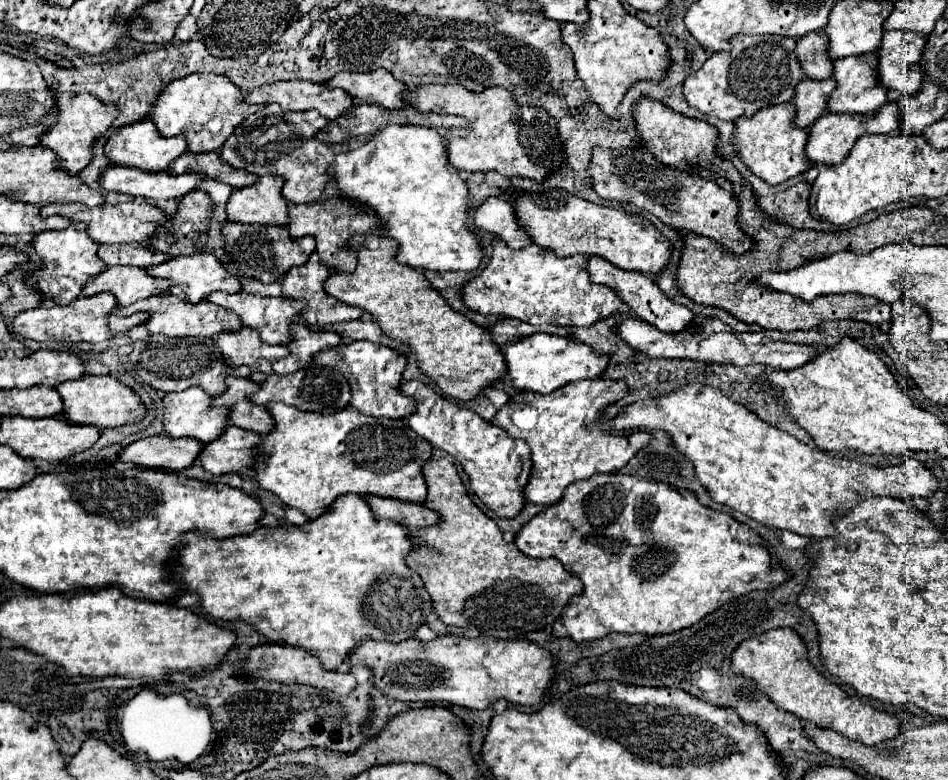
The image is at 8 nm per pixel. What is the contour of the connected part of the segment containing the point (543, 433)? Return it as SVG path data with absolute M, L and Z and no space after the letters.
M579 380L571 382L551 394L533 394L531 404L527 408L537 408L539 418L531 430L521 430L513 424L511 414L519 408L515 402L507 402L501 410L497 410L495 418L491 420L495 426L513 434L513 438L523 438L531 448L531 476L523 488L523 494L529 504L537 506L551 506L561 500L563 490L575 482L591 478L599 472L615 472L623 468L643 446L641 432L627 436L613 435L595 426L599 410L625 398L627 386L619 380Z

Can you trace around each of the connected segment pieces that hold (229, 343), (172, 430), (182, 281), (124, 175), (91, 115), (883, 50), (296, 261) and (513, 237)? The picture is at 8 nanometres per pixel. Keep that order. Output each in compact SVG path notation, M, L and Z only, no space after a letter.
M243 326L239 332L221 332L215 338L215 346L221 350L221 356L229 366L233 366L233 368L243 366L243 364L249 366L251 368L249 380L253 380L253 382L265 380L265 376L255 368L257 360L267 358L273 362L273 360L285 358L289 352L287 346L265 344L259 338L259 334L247 326Z
M187 388L183 392L171 392L163 396L163 428L171 438L195 438L203 444L219 438L223 428L229 426L227 408L211 408L211 396L201 388Z
M195 254L195 256L177 256L177 258L171 258L163 264L157 264L157 266L151 266L147 268L147 274L151 276L161 276L165 280L171 280L173 286L169 290L165 290L167 294L175 294L179 296L181 300L185 302L191 302L191 304L197 304L201 302L207 294L215 292L215 290L223 290L223 292L239 292L239 280L235 276L231 276L223 264L217 262L217 258L213 254Z
M109 166L101 172L99 184L107 192L123 192L135 198L171 200L181 198L187 192L195 190L203 180L203 174L171 174L171 172L143 172L139 168L127 166Z
M71 92L55 94L55 100L57 100L57 110L59 110L59 120L53 128L49 128L41 136L39 144L45 148L51 148L55 152L59 170L65 170L71 176L75 176L91 162L91 158L93 158L91 144L99 134L103 134L111 126L111 122L117 116L117 108L115 106L111 108L109 104L99 102L97 98L93 98L87 92L83 92L83 94L71 94Z
M891 30L883 34L883 44L877 50L877 74L879 74L879 82L887 88L887 90L895 90L899 94L915 94L921 88L921 68L919 68L919 60L921 60L921 52L925 46L925 36L911 32L911 30Z
M227 222L221 228L225 240L225 256L231 264L237 262L237 274L247 276L251 280L259 280L263 284L277 282L289 268L303 266L311 252L315 250L315 240L311 236L301 240L291 240L285 226L265 226L265 224L231 224Z
M487 198L483 204L473 208L473 230L499 236L513 250L531 244L529 236L519 230L513 206L503 198Z

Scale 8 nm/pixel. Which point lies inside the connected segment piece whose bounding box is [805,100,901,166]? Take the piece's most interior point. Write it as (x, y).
(830, 139)

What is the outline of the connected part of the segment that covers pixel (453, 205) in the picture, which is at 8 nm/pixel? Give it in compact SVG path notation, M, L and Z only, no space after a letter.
M389 124L389 128L379 130L357 150L339 154L329 166L337 188L343 196L367 204L375 210L375 216L381 220L381 234L397 242L397 256L401 264L411 268L427 270L475 270L481 262L479 240L467 230L467 184L459 178L459 172L447 162L445 140L437 128L425 126L399 126Z

